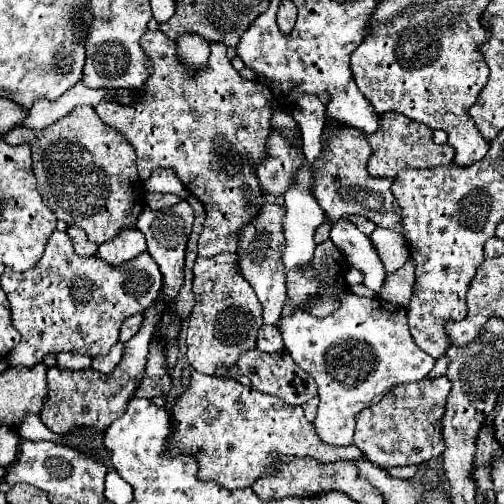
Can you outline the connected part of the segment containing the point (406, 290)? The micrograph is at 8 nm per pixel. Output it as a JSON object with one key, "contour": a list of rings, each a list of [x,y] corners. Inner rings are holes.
{"contour":[[[409,257],[403,269],[399,269],[393,275],[387,275],[379,297],[389,303],[397,303],[401,307],[407,307],[411,301],[411,293],[413,293],[413,289],[411,289],[413,281],[415,281],[413,271],[415,271],[415,261],[413,261],[413,257]]]}

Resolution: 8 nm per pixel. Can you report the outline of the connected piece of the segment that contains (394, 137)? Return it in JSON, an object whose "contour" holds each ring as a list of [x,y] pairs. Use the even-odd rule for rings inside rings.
{"contour":[[[383,113],[379,115],[379,129],[377,133],[365,133],[363,137],[369,141],[373,153],[367,161],[367,171],[373,171],[375,177],[391,177],[395,179],[399,171],[403,169],[413,169],[413,167],[435,167],[435,165],[451,165],[453,157],[455,157],[455,149],[449,143],[437,145],[433,141],[433,131],[423,125],[417,123],[409,117],[405,117],[403,113]]]}

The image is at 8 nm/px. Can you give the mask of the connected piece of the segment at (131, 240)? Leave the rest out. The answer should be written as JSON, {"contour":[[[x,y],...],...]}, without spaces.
{"contour":[[[125,229],[113,241],[99,245],[99,257],[113,267],[141,253],[145,253],[145,237],[139,229]]]}

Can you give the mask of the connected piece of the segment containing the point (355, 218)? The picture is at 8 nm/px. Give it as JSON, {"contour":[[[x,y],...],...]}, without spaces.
{"contour":[[[351,215],[349,221],[351,221],[351,223],[353,223],[361,233],[365,233],[367,237],[371,237],[371,233],[377,229],[377,227],[373,225],[373,221],[369,221],[369,219],[361,217],[361,215]]]}

